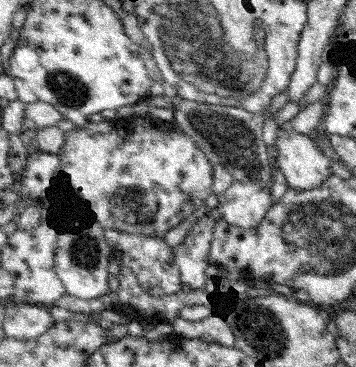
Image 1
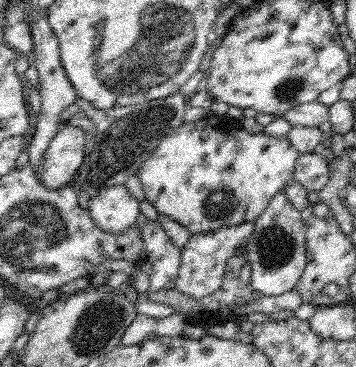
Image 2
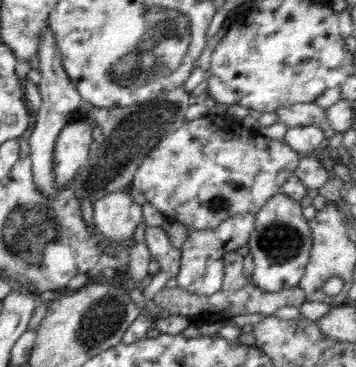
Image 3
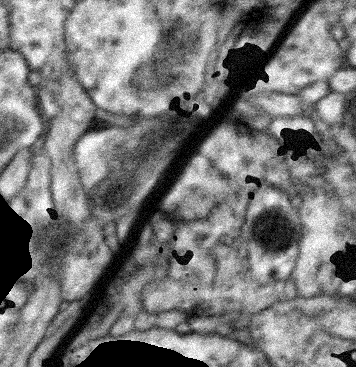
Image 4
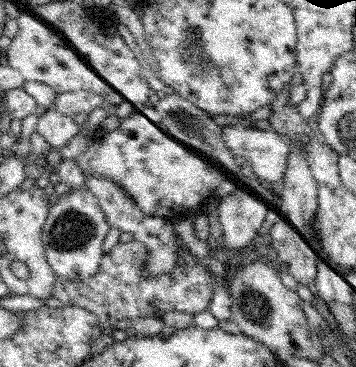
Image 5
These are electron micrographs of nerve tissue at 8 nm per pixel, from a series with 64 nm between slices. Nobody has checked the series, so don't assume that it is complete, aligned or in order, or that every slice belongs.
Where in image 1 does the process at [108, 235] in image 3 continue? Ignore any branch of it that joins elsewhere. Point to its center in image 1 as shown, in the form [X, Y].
[248, 204]

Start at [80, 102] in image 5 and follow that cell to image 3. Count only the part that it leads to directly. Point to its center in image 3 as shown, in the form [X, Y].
[308, 115]

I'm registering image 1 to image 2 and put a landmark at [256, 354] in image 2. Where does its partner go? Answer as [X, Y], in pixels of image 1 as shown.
[99, 354]

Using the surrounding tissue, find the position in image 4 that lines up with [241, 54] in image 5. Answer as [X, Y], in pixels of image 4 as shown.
[123, 56]

